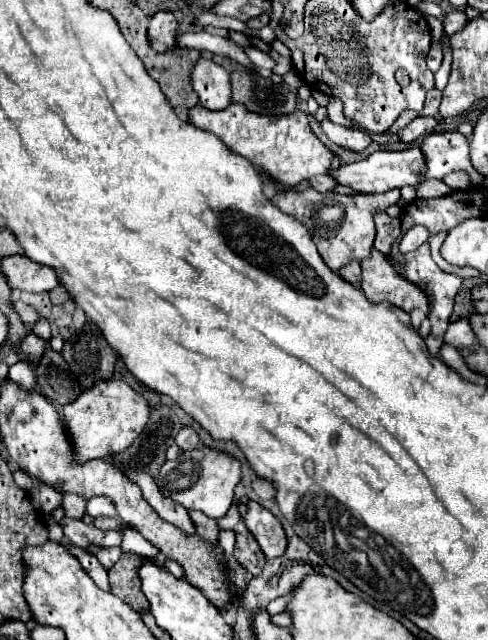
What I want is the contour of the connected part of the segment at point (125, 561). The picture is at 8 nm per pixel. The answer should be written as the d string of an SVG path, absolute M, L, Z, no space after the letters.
M123 554L117 564L109 570L111 592L137 612L149 608L149 602L145 602L145 596L141 594L141 582L137 582L137 566L141 562L143 558L137 554Z

